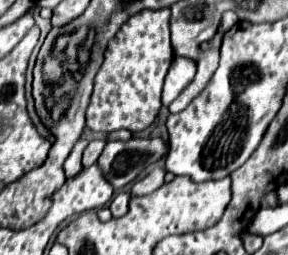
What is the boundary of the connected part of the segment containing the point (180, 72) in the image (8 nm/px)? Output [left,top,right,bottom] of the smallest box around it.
[161,57,195,107]

